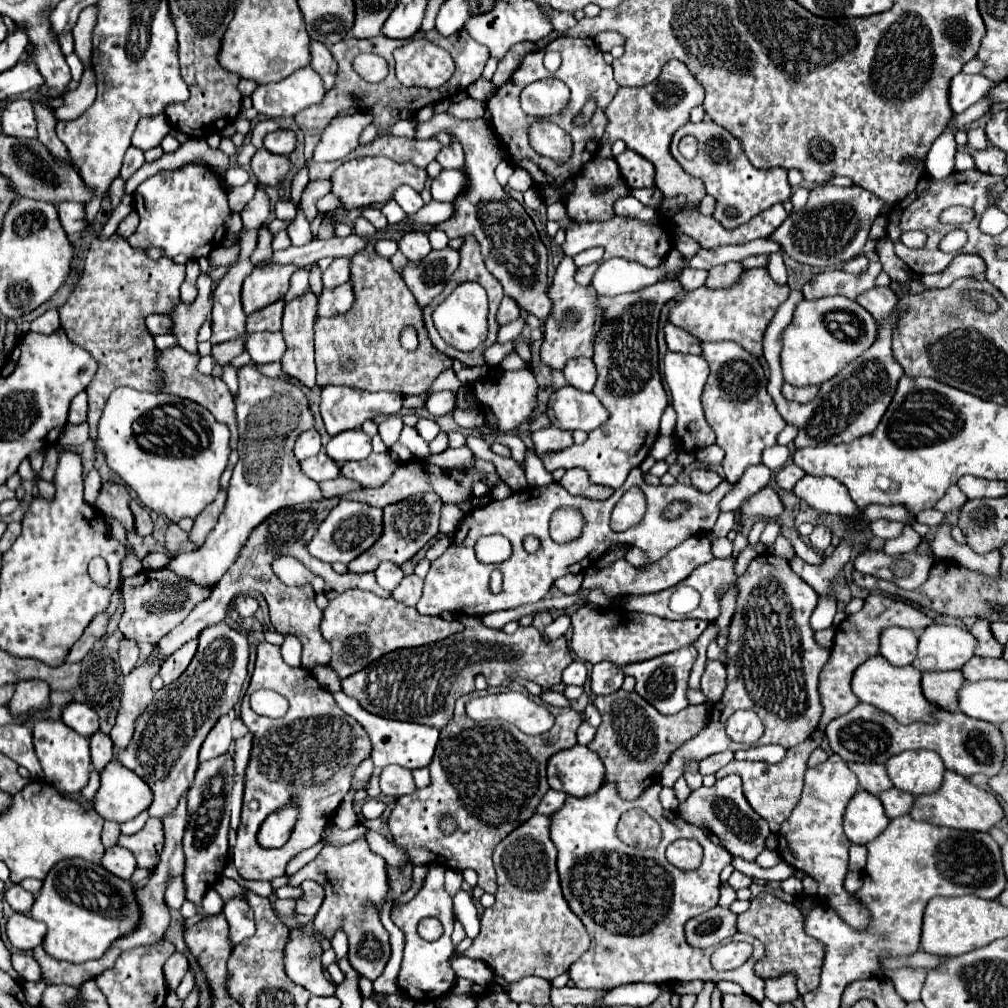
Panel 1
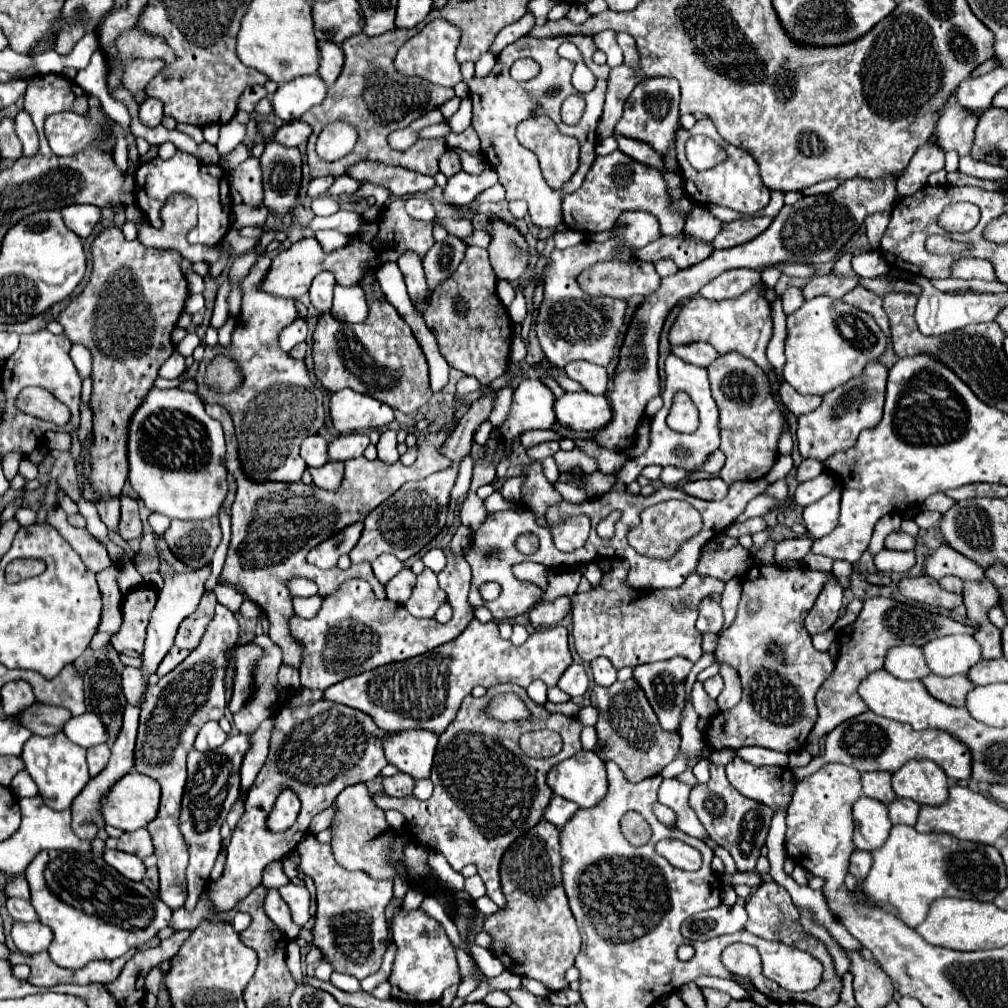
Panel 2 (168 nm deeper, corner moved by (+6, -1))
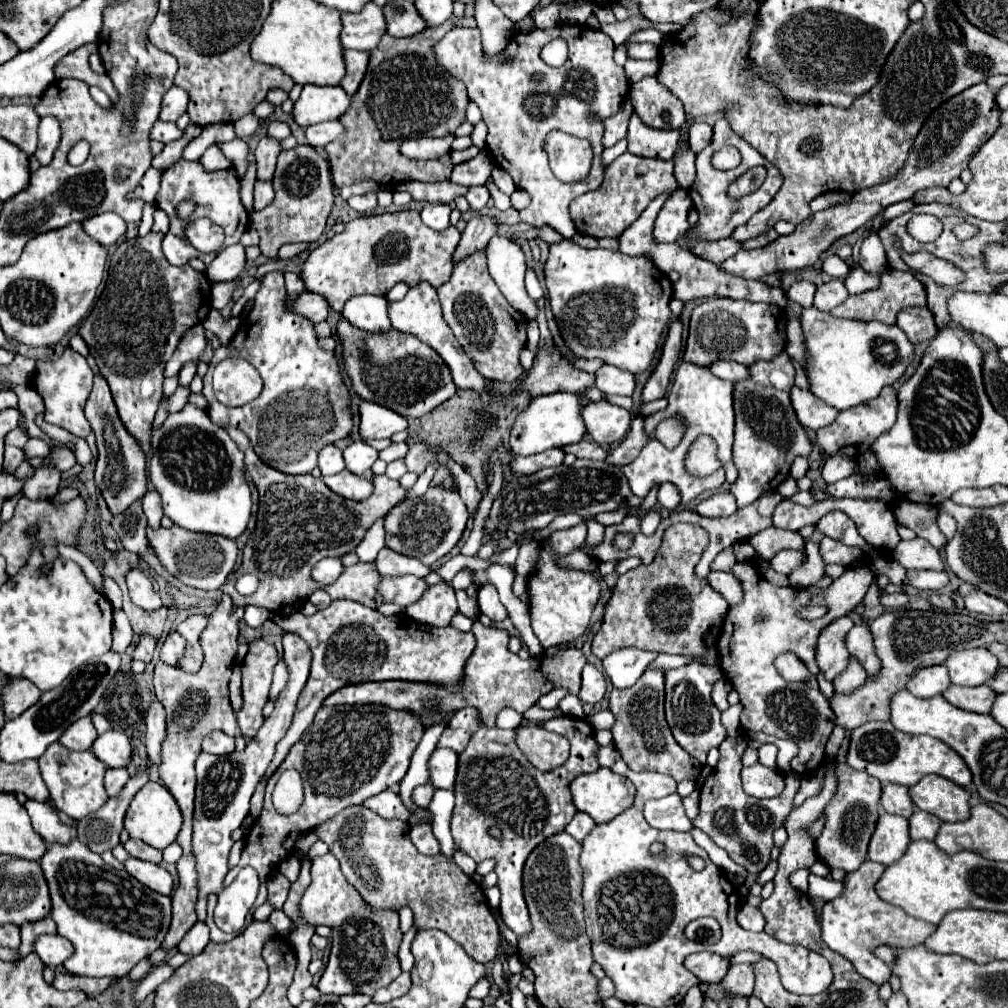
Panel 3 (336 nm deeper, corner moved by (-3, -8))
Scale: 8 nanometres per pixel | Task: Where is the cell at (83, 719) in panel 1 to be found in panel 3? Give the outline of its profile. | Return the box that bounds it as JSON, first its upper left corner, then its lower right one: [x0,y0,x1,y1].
[91,730,131,768]

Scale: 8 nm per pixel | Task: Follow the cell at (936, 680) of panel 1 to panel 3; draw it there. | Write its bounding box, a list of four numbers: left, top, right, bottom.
[943,684,997,714]

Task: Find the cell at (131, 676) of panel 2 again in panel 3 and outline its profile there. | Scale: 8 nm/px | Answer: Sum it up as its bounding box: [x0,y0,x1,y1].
[145,700,165,762]

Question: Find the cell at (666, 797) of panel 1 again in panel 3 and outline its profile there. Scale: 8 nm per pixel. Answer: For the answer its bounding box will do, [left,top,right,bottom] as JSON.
[683,790,699,820]

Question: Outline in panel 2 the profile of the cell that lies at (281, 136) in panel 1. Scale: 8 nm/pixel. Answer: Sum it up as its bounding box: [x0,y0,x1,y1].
[274,121,312,147]

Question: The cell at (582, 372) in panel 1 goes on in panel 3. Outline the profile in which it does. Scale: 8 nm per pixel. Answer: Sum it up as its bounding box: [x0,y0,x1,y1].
[595,364,635,396]

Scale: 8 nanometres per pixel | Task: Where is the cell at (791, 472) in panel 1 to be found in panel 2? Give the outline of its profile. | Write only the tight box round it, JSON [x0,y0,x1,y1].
[796,459,824,481]

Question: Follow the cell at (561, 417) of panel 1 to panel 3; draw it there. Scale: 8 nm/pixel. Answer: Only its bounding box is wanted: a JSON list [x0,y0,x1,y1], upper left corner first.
[581,402,631,444]

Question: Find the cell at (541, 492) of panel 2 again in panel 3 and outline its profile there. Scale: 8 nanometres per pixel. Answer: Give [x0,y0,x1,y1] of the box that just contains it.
[527,522,599,650]

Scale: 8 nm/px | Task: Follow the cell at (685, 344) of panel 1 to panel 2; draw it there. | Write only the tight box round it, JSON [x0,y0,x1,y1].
[672,343,718,367]

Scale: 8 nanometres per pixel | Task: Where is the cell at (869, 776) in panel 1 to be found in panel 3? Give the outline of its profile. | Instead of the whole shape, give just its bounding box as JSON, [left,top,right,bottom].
[881,784,913,818]

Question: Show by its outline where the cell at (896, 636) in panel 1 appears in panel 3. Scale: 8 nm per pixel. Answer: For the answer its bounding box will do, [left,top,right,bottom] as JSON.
[907,664,951,698]

